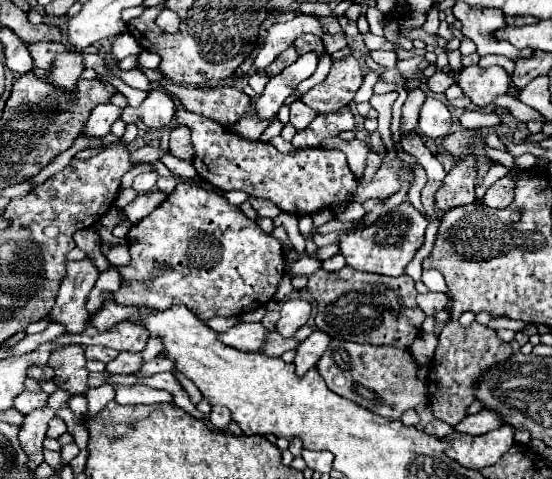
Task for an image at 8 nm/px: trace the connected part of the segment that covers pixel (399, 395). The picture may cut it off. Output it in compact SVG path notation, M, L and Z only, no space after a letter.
M331 340L325 354L317 364L319 374L325 378L329 390L335 394L357 402L359 406L385 416L385 418L401 418L401 414L409 408L423 404L429 396L427 382L417 378L417 364L413 356L405 350L393 346L371 346L371 344L353 344L345 340Z

